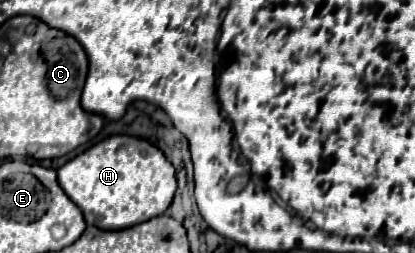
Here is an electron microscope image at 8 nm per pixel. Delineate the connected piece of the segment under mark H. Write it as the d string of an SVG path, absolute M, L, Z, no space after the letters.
M111 135L67 161L57 171L57 181L83 211L87 225L99 229L127 229L159 217L171 205L177 189L175 169L163 151L129 135Z

